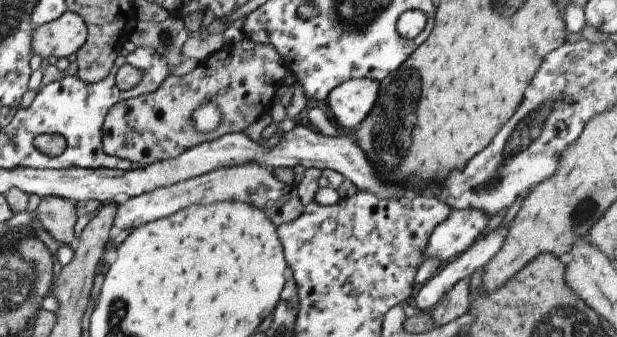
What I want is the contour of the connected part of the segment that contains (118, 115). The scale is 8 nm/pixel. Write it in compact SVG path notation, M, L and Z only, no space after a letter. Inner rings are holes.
M256 44L253 49L243 49L240 45L230 45L199 60L199 64L186 75L169 75L153 92L114 104L103 121L102 139L104 151L111 156L130 160L135 166L149 166L158 160L178 157L187 149L216 139L224 134L244 132L256 119L266 114L277 95L277 90L285 83L287 67L283 57L270 44ZM214 103L223 118L219 126L208 133L195 130L193 113L202 104Z

